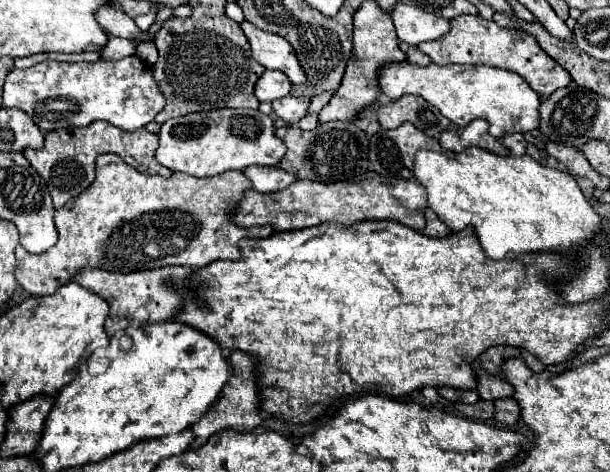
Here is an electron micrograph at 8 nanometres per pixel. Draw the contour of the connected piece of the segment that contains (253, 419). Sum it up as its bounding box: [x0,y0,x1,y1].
[189,351,261,449]

